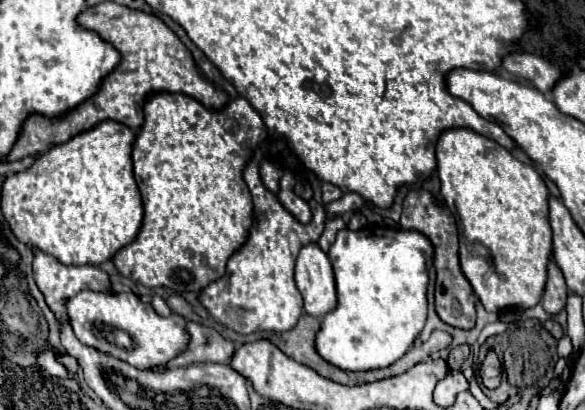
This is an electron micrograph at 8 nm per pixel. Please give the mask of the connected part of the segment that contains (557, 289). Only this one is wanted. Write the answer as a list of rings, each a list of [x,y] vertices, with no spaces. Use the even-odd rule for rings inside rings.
[[[551,261],[549,263],[549,281],[547,281],[541,305],[549,315],[557,315],[565,309],[565,299],[567,299],[565,277],[561,275],[561,269],[557,267],[557,263]]]

